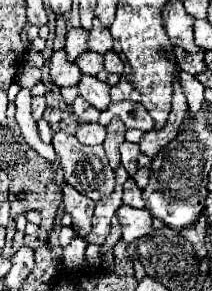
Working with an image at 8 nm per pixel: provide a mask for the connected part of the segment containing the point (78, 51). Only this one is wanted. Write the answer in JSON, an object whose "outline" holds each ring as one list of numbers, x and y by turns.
{"outline":[[78,27,78,29,70,29,66,33,66,53,68,53,68,61,76,61,78,55,82,55,84,51,88,51,88,31]]}

